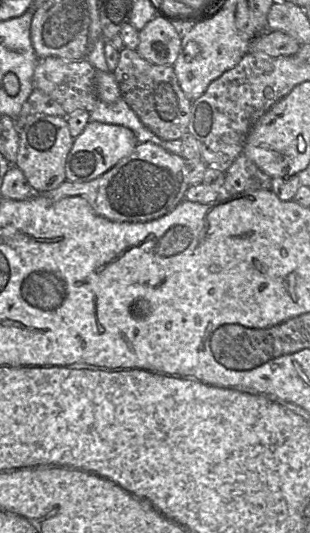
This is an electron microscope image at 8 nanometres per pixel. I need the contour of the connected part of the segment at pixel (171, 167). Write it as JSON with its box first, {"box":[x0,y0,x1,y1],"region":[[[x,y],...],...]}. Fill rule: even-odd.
{"box":[36,142,189,222],"region":[[[144,142],[144,143],[138,143],[135,147],[134,151],[127,157],[122,158],[116,165],[114,165],[111,169],[109,169],[106,173],[103,175],[95,178],[94,180],[87,181],[87,182],[70,182],[70,181],[64,181],[58,188],[48,191],[43,194],[36,194],[36,195],[45,195],[46,197],[50,199],[61,199],[65,197],[71,197],[71,196],[81,196],[87,202],[90,204],[92,209],[95,211],[95,213],[103,218],[106,218],[110,221],[114,222],[148,222],[155,219],[158,219],[168,213],[170,213],[181,201],[184,200],[184,196],[186,191],[189,188],[189,184],[185,180],[184,176],[184,168],[185,168],[185,162],[186,160],[181,155],[176,155],[173,153],[168,152],[161,146],[152,143],[152,142]]]}

